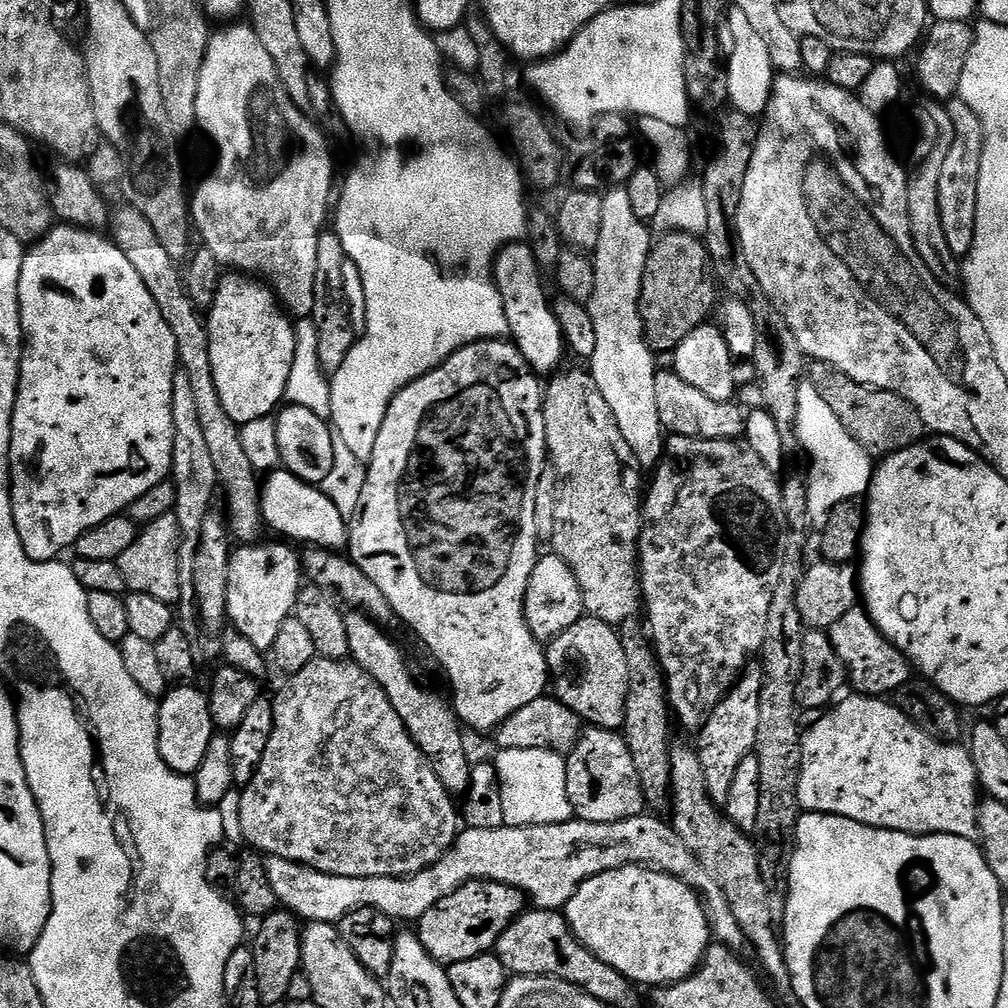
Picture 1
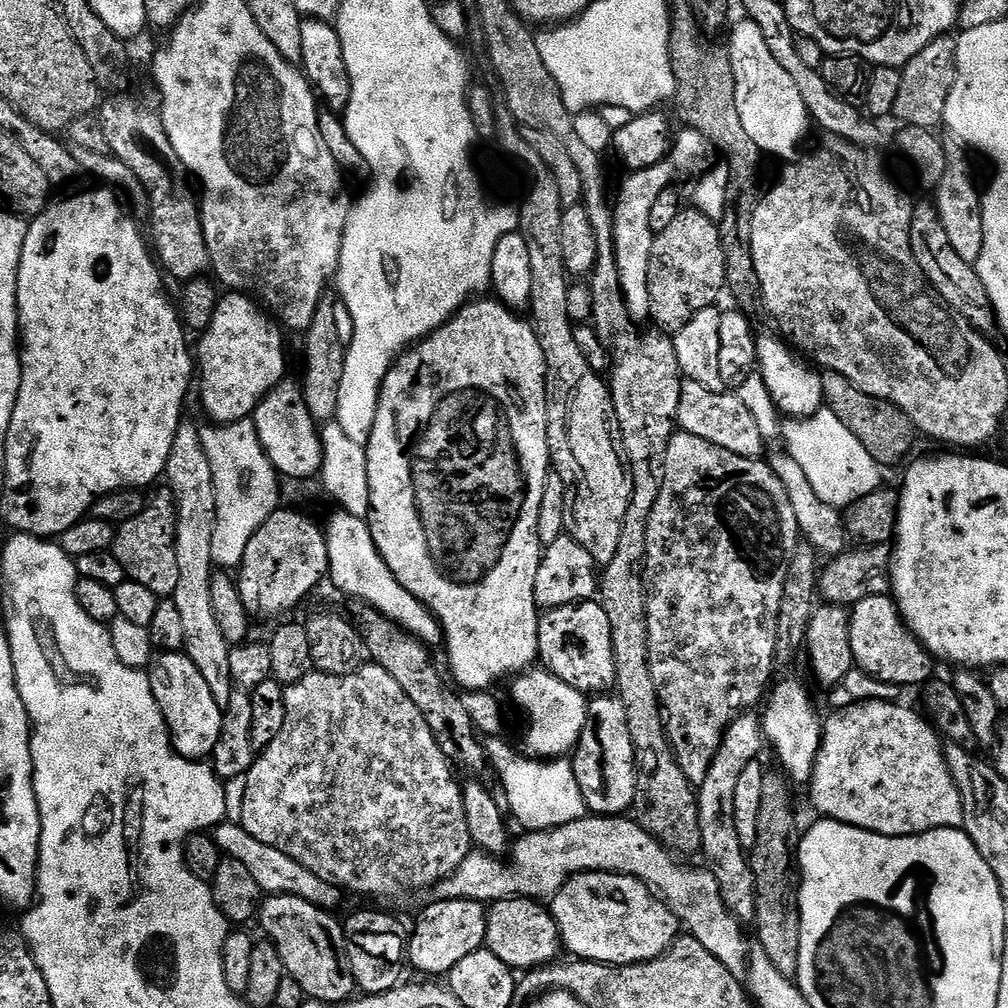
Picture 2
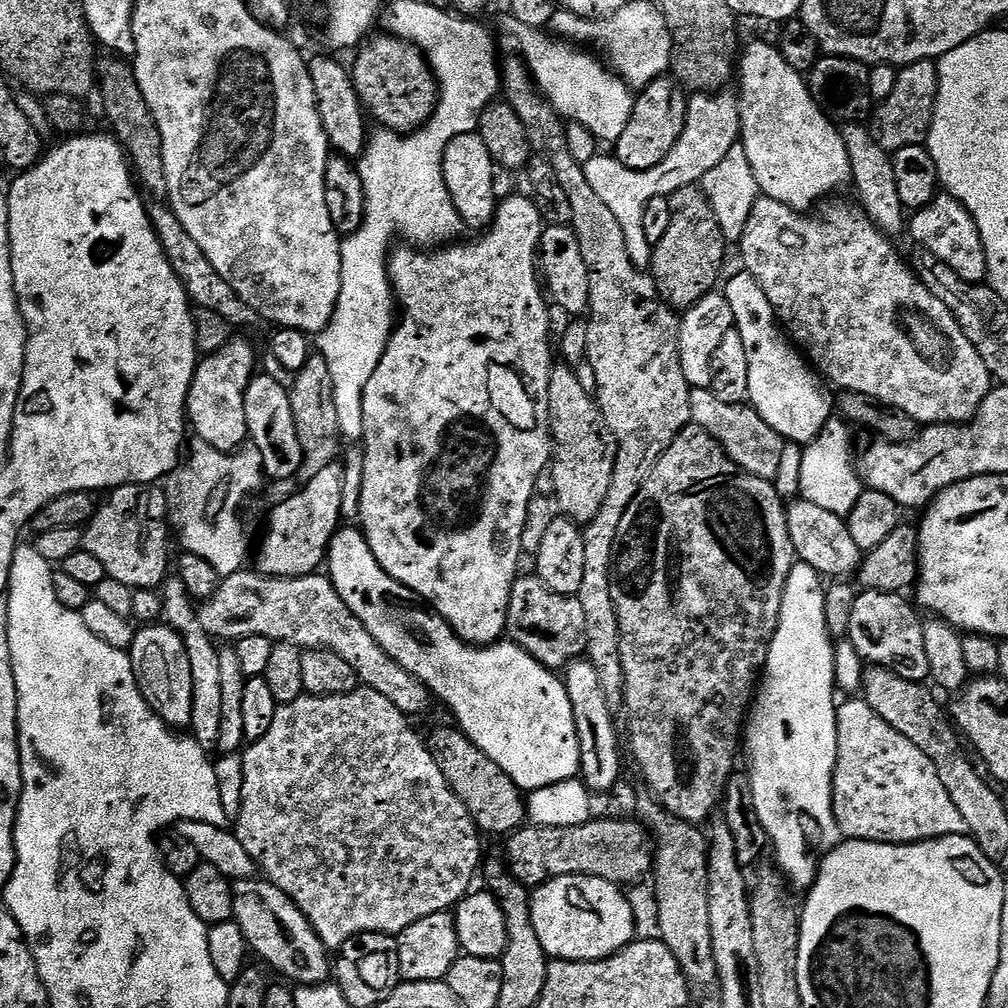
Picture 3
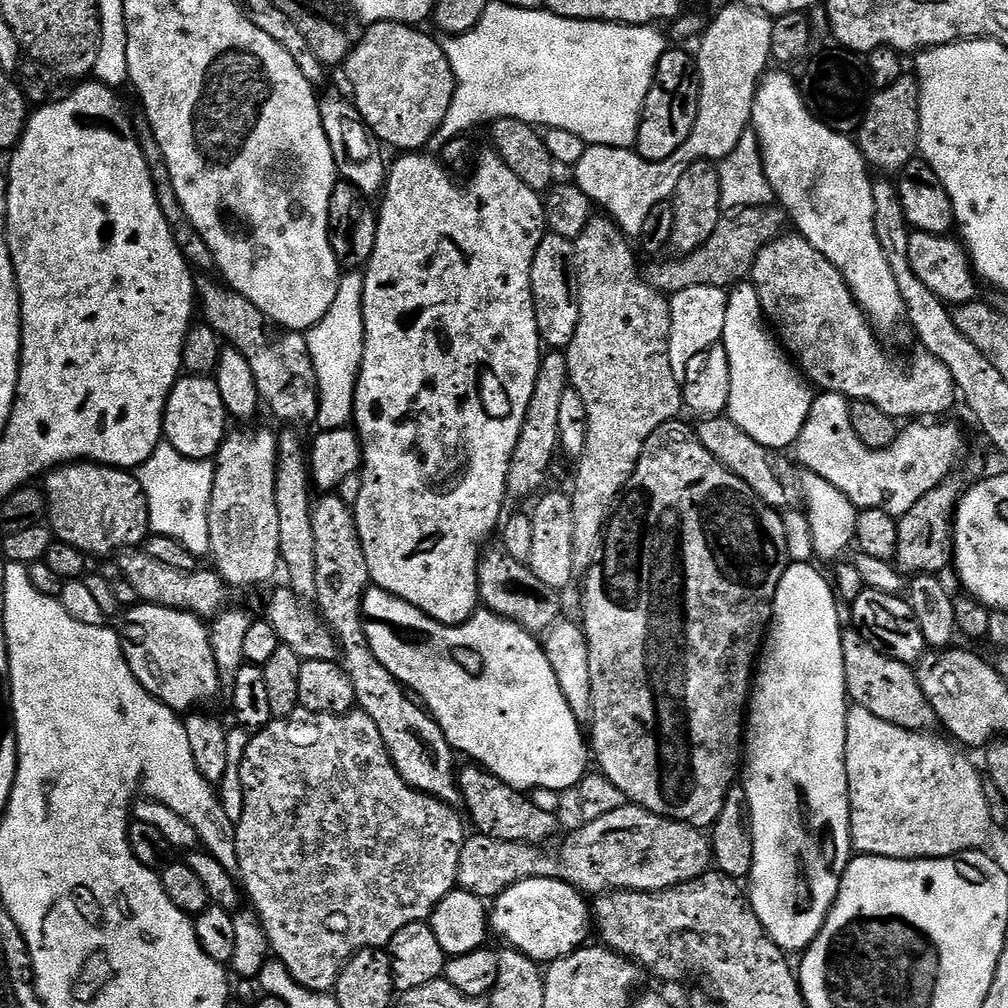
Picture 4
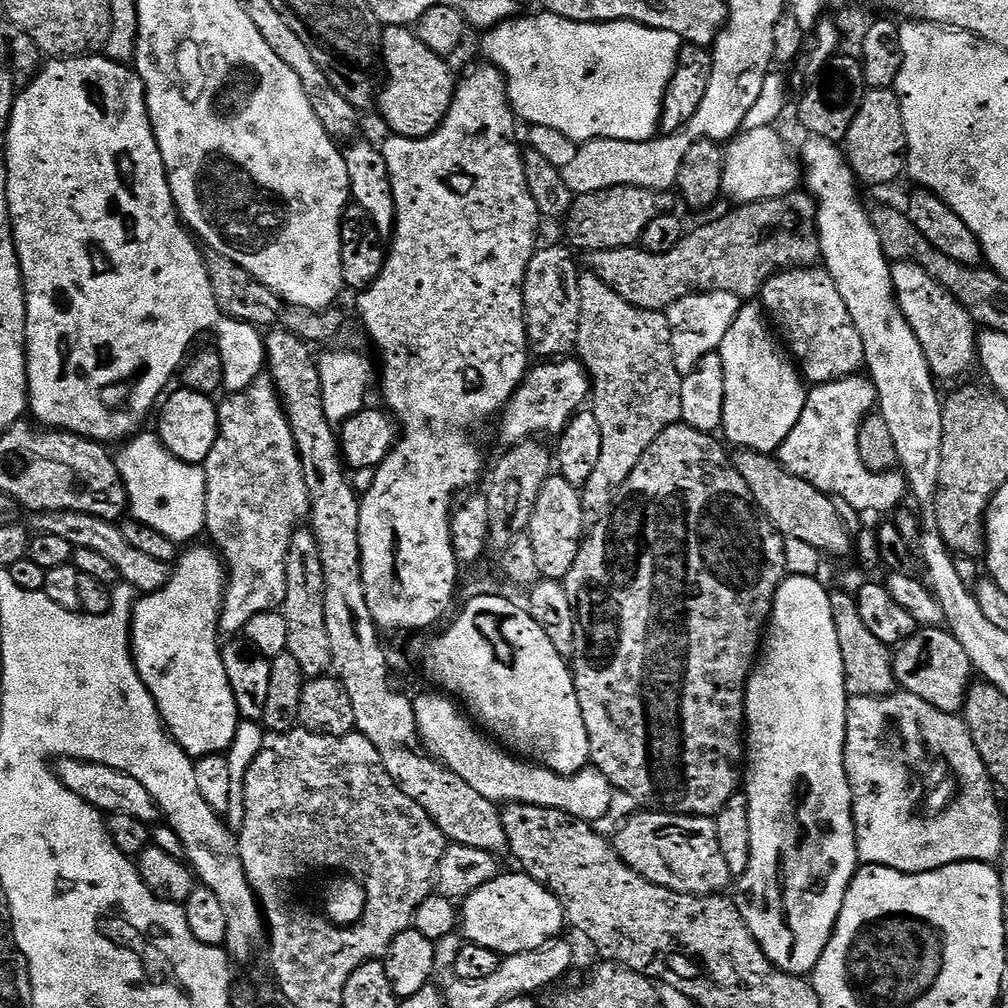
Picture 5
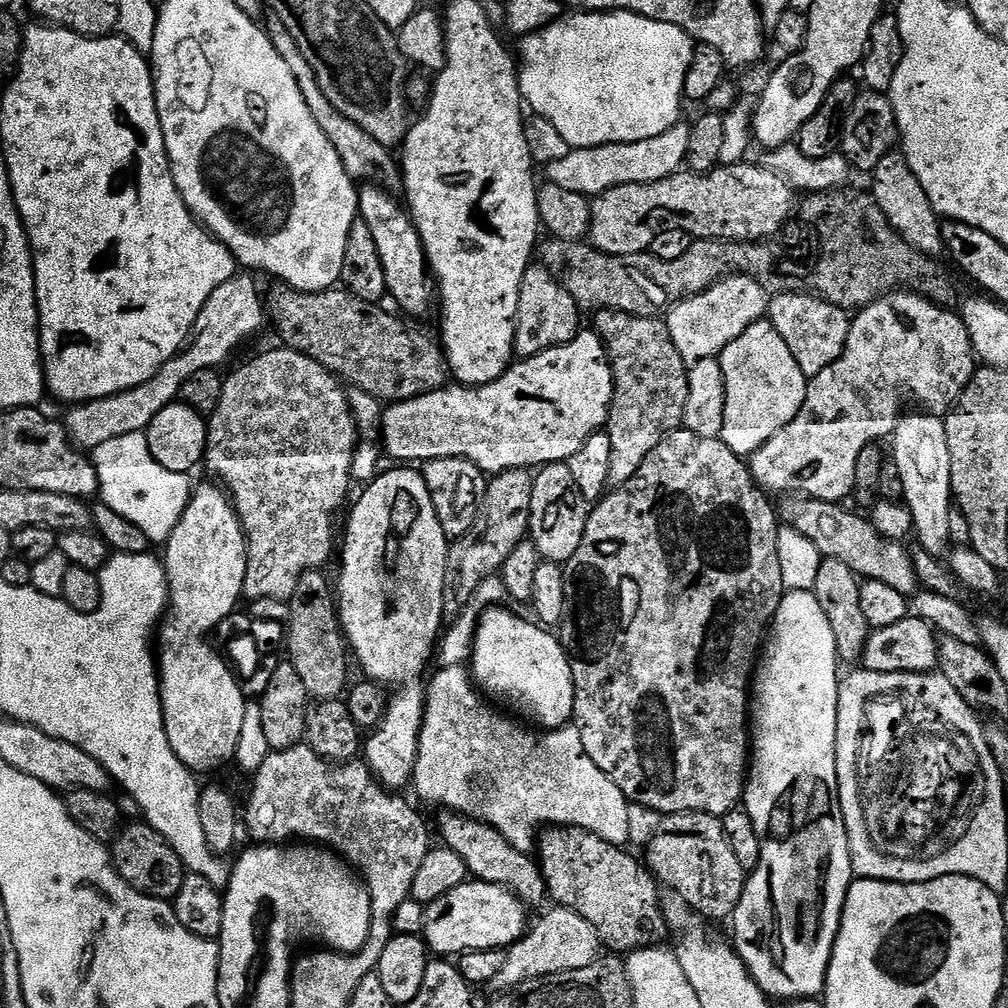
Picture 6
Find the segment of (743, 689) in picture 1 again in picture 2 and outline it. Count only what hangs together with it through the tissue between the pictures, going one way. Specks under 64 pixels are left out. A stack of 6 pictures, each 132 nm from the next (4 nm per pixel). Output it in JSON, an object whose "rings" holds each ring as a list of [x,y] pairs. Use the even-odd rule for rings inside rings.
{"rings":[[[741,714],[729,728],[724,729],[724,737],[716,747],[706,778],[698,786],[696,798],[698,826],[702,830],[700,852],[704,856],[703,863],[718,882],[725,907],[740,922],[752,922],[756,918],[752,865],[738,838],[738,830],[734,830],[734,786],[738,784],[742,770],[757,759],[762,745],[762,720],[759,715],[752,715],[756,714]]]}

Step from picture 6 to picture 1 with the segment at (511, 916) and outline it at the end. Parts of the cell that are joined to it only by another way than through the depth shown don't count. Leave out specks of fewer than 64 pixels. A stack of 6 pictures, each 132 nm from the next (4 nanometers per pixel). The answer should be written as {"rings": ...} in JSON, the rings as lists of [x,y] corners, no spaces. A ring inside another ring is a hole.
{"rings":[[[626,864],[622,868],[615,868],[609,872],[603,872],[597,876],[592,876],[588,880],[584,880],[576,887],[576,893],[572,895],[568,905],[562,909],[562,915],[570,927],[572,927],[572,933],[575,934],[595,956],[602,958],[602,962],[606,962],[606,966],[614,966],[614,970],[618,970],[628,980],[640,986],[643,986],[643,984],[667,986],[676,984],[680,980],[685,980],[685,978],[692,975],[692,973],[700,967],[710,947],[708,920],[704,913],[703,903],[697,892],[695,892],[693,888],[688,887],[687,884],[683,884],[676,876],[667,876],[665,872],[654,872],[651,868],[645,868],[639,864]]]}

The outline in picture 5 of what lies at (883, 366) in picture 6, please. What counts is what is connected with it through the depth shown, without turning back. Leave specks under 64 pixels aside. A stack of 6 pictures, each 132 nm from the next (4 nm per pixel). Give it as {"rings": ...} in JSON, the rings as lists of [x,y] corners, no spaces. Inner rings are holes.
{"rings":[[[909,260],[895,261],[892,264],[892,290],[896,306],[914,330],[933,373],[960,372],[974,364],[978,356],[977,325],[973,324],[968,311],[938,281],[930,278],[922,266]],[[864,374],[845,376],[843,380],[815,385],[809,391],[808,401],[802,410],[802,418],[798,418],[798,426],[794,426],[794,430],[790,430],[790,434],[778,449],[780,465],[790,474],[810,482],[819,492],[826,492],[836,500],[845,500],[859,514],[866,514],[866,512],[892,514],[905,503],[906,498],[900,495],[900,492],[884,492],[884,488],[856,488],[858,430],[860,423],[869,416],[877,404],[876,387]]]}

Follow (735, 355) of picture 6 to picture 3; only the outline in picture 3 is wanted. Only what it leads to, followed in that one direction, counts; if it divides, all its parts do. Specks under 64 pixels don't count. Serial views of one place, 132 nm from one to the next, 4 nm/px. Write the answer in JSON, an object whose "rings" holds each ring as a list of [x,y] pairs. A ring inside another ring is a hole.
{"rings":[[[739,270],[728,281],[722,284],[726,302],[730,302],[730,314],[734,314],[734,330],[742,334],[742,346],[746,350],[746,370],[748,371],[747,403],[785,442],[809,445],[826,427],[828,420],[833,419],[834,404],[828,401],[824,393],[825,385],[821,377],[810,367],[807,359],[790,343],[789,337],[782,331],[776,319],[774,306],[770,306],[770,298],[766,298],[766,290],[758,286],[758,278],[754,278],[747,270]]]}

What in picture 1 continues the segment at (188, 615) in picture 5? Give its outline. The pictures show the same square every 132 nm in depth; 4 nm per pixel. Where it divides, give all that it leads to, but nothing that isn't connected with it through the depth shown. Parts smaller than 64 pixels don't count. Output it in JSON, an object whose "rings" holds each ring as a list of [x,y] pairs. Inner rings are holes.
{"rings":[[[192,686],[169,687],[158,704],[158,750],[166,766],[183,776],[192,776],[198,766],[202,766],[206,750],[210,750],[210,742],[217,731],[208,705],[208,692],[188,687]]]}

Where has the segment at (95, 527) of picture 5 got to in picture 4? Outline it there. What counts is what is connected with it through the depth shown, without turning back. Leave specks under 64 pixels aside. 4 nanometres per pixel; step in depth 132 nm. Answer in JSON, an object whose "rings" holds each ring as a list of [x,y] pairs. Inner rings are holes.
{"rings":[[[129,550],[119,557],[119,575],[134,586],[134,594],[137,601],[153,604],[154,606],[166,606],[177,608],[183,612],[193,612],[201,618],[215,618],[220,615],[222,609],[229,603],[230,589],[220,573],[211,567],[197,567],[194,572],[186,570],[174,570],[162,562],[150,558],[150,554],[143,550]],[[225,603],[225,604],[224,604]],[[224,604],[224,605],[223,605]]]}

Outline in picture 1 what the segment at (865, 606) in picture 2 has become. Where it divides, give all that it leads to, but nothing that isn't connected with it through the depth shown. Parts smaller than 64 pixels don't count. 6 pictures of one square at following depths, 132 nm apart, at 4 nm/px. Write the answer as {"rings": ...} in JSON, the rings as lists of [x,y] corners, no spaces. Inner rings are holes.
{"rings":[[[863,607],[851,608],[834,626],[827,629],[828,641],[838,658],[848,671],[847,683],[852,684],[861,696],[887,697],[894,694],[903,684],[913,679],[914,669],[908,659],[899,652],[893,644],[880,633],[876,623],[870,619]]]}

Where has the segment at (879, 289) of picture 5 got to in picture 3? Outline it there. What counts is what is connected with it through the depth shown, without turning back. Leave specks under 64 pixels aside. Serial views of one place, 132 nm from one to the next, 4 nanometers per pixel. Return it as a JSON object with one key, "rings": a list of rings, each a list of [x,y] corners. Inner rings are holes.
{"rings":[[[775,43],[772,44],[752,44],[748,49],[743,49],[742,55],[738,60],[738,80],[740,76],[740,92],[738,91],[738,99],[740,102],[740,140],[746,150],[746,158],[750,158],[750,170],[754,170],[754,178],[758,182],[761,193],[767,199],[774,202],[782,202],[786,206],[790,206],[795,212],[808,214],[813,211],[812,208],[819,200],[827,198],[831,192],[836,192],[839,188],[844,188],[852,184],[850,155],[847,153],[846,146],[843,144],[841,129],[837,127],[833,121],[828,119],[828,115],[816,105],[814,98],[810,94],[805,77],[801,73],[796,72],[786,62],[786,58],[782,58],[779,47]]]}

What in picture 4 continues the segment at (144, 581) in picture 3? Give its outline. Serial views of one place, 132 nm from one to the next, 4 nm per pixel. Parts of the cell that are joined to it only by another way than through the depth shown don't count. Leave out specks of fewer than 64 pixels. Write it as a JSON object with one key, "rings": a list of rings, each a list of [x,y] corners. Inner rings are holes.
{"rings":[[[73,462],[52,469],[42,480],[42,491],[48,498],[47,527],[61,544],[74,546],[85,557],[112,556],[136,550],[150,535],[148,510],[150,502],[140,485],[139,475],[122,468],[105,468],[91,462]]]}

